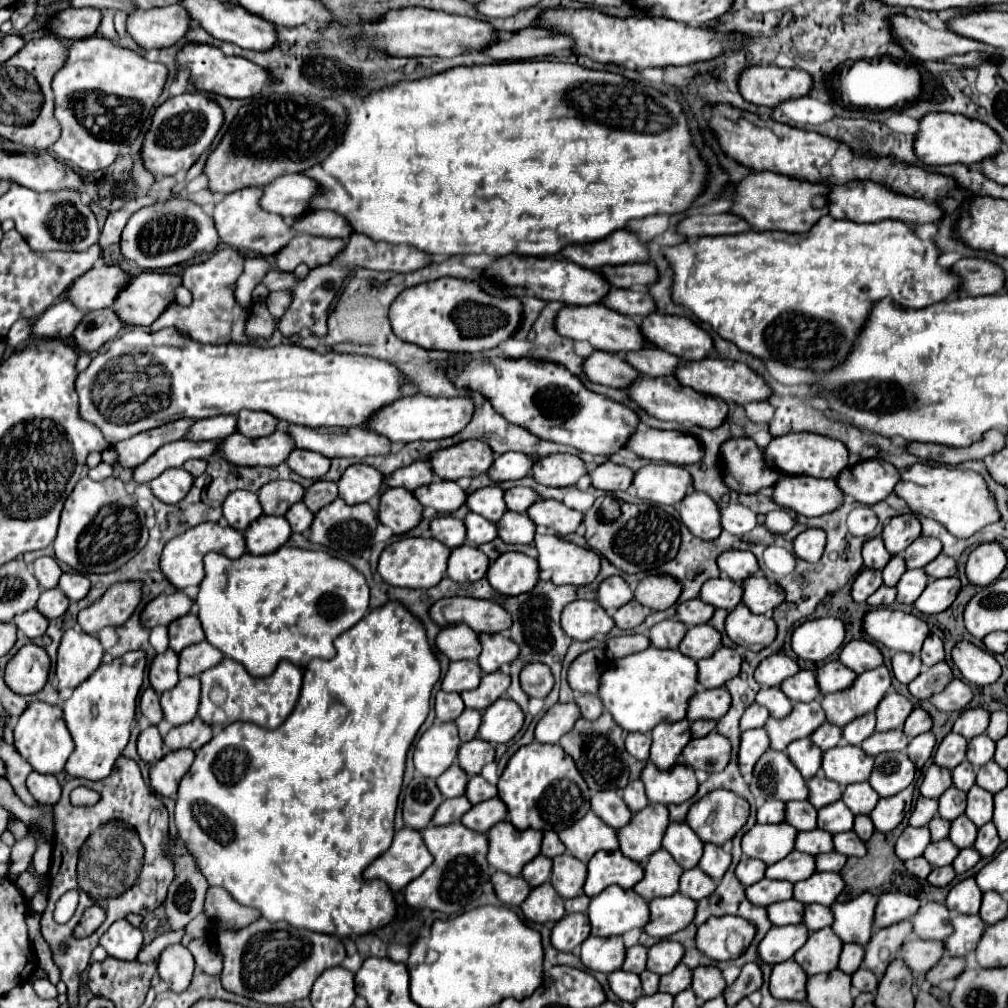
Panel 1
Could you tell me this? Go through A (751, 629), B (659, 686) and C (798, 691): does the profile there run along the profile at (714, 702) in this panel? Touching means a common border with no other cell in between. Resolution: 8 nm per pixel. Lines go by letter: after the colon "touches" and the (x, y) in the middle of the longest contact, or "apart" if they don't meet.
A: apart
B: touches (688, 703)
C: apart

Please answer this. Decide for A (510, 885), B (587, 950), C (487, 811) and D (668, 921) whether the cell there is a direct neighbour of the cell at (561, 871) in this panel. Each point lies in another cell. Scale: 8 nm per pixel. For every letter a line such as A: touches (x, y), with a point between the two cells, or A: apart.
A: apart
B: apart
C: apart
D: apart

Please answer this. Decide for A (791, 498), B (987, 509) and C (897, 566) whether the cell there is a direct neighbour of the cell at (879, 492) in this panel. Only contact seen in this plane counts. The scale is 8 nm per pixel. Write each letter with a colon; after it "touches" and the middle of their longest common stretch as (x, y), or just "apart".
A: touches (840, 489)
B: touches (897, 482)
C: apart

